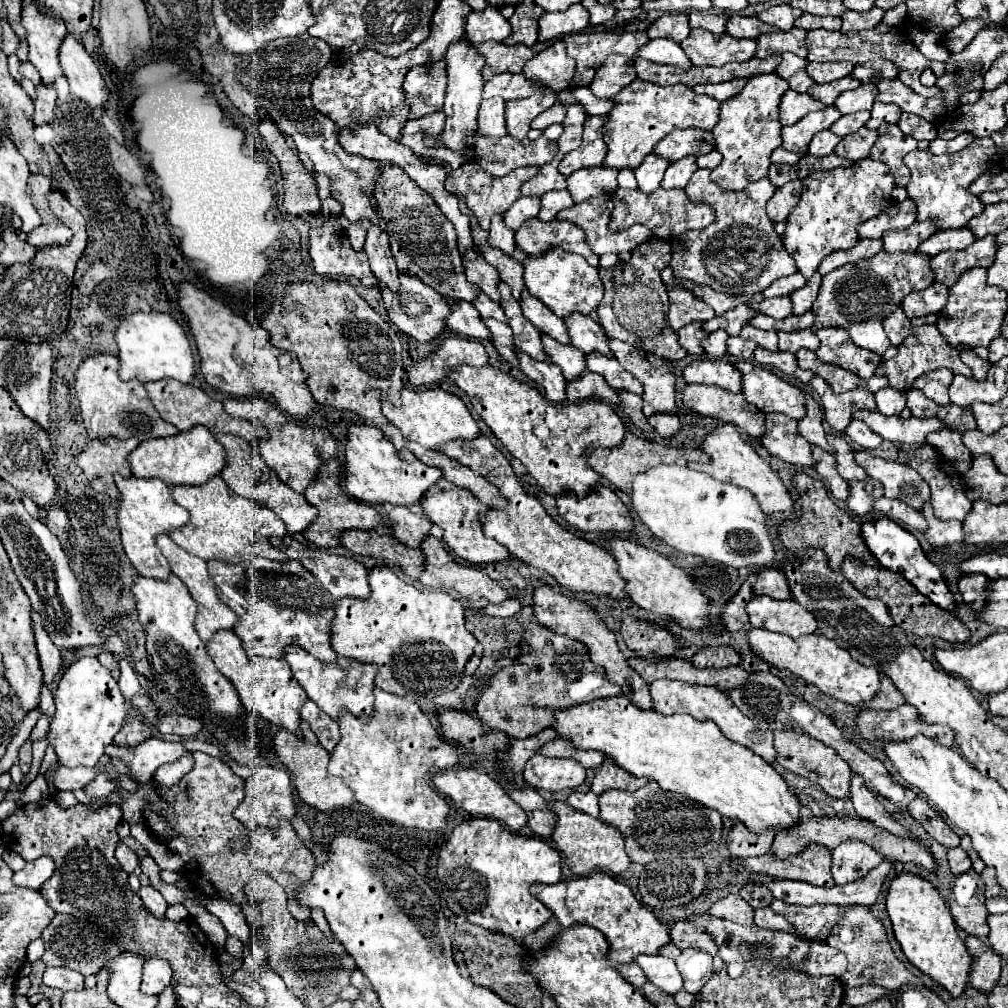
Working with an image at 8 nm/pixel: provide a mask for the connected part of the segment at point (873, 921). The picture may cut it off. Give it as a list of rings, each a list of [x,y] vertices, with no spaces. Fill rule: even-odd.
[[[855,905],[846,908],[846,914],[840,920],[846,921],[846,924],[840,926],[836,923],[832,932],[826,938],[826,942],[834,948],[838,948],[840,952],[846,954],[848,958],[848,970],[846,974],[840,978],[840,982],[848,988],[852,986],[862,986],[862,984],[874,984],[874,986],[882,986],[888,992],[896,992],[906,984],[922,984],[918,976],[914,976],[912,972],[906,970],[906,966],[894,956],[888,938],[886,938],[886,930],[882,926],[882,922],[870,912],[870,908],[866,906]],[[852,931],[852,934],[846,932]]]

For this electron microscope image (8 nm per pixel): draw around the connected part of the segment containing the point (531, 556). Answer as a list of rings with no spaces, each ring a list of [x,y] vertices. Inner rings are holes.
[[[480,436],[478,440],[472,440],[470,444],[458,444],[458,440],[454,440],[454,444],[444,444],[444,446],[438,446],[436,450],[460,462],[462,466],[470,466],[474,474],[486,478],[490,484],[500,488],[500,496],[508,500],[506,508],[490,508],[488,512],[480,514],[478,522],[486,536],[506,546],[506,550],[512,556],[520,558],[522,562],[554,576],[556,582],[566,590],[606,594],[618,600],[628,598],[624,592],[624,580],[618,576],[618,564],[614,556],[610,556],[610,552],[606,552],[604,548],[590,544],[578,538],[576,534],[572,534],[570,530],[562,528],[560,524],[556,524],[546,514],[538,498],[530,494],[526,486],[520,482],[520,478],[514,474],[510,460],[486,436]]]

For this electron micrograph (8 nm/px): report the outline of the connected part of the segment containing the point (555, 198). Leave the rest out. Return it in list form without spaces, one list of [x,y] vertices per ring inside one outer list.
[[[552,190],[552,192],[546,192],[542,196],[542,208],[540,208],[540,214],[538,218],[544,220],[544,222],[550,222],[556,218],[556,214],[564,208],[570,208],[574,204],[572,196],[568,190]]]

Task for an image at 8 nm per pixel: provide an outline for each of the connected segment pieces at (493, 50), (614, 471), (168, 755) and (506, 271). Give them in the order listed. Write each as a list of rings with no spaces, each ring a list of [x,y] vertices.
[[[504,42],[476,44],[476,50],[486,56],[486,66],[482,70],[484,80],[490,80],[490,76],[500,72],[522,72],[524,62],[534,56],[534,52],[528,46],[508,46]]]
[[[626,432],[622,444],[618,448],[596,448],[588,454],[586,462],[590,464],[590,468],[594,472],[598,472],[600,476],[604,476],[606,480],[610,480],[620,492],[624,494],[630,494],[632,490],[632,478],[644,470],[648,470],[650,466],[656,466],[656,464],[686,464],[686,450],[682,448],[676,448],[676,446],[666,446],[658,440],[650,440],[650,438],[638,438],[634,436],[632,432]]]
[[[148,738],[142,744],[138,744],[138,748],[118,748],[116,744],[110,744],[106,748],[106,754],[126,760],[132,770],[132,776],[138,782],[148,782],[158,766],[178,760],[186,754],[186,748],[180,742]]]
[[[472,222],[472,236],[474,236],[474,244],[478,246],[482,258],[494,266],[498,270],[498,276],[502,282],[506,282],[512,290],[512,296],[518,300],[520,298],[520,292],[522,292],[522,284],[524,284],[524,270],[522,270],[522,264],[518,264],[514,258],[502,254],[500,250],[492,248],[488,244],[488,232],[482,230],[476,222]]]

